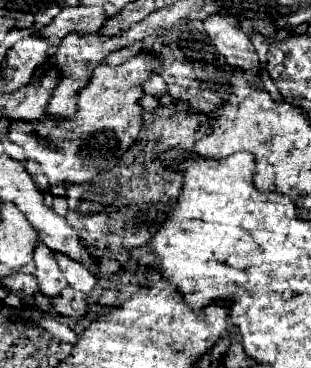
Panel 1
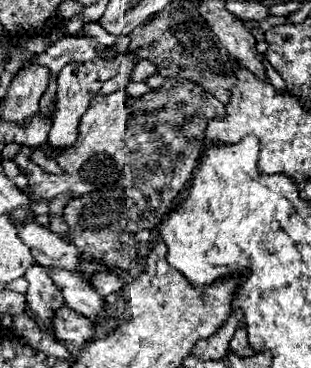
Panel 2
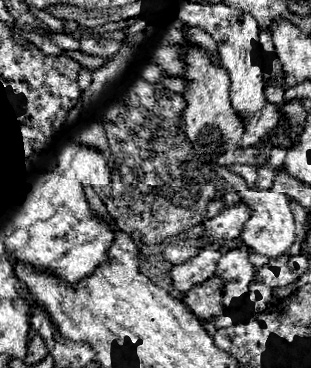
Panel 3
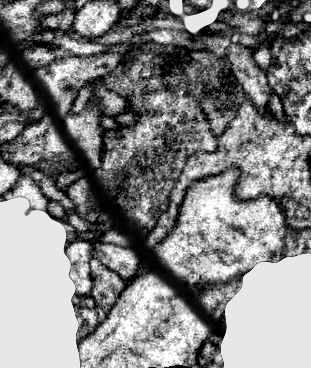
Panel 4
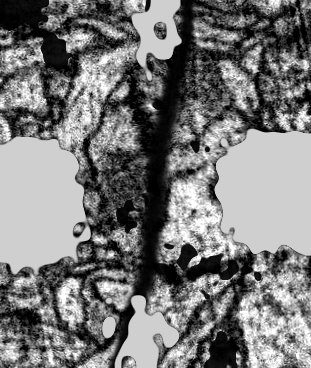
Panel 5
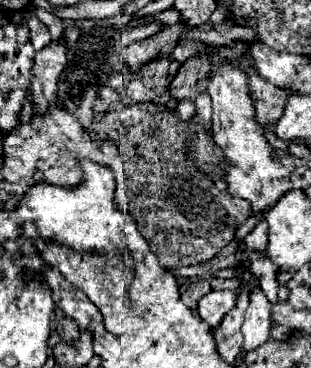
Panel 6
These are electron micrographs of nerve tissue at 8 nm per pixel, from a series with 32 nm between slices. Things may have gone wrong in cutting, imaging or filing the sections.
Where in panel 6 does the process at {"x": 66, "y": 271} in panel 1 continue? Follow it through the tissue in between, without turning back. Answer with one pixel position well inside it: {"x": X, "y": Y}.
{"x": 212, "y": 307}

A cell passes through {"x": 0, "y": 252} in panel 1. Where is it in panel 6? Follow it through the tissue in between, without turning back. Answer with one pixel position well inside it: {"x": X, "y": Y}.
{"x": 294, "y": 235}

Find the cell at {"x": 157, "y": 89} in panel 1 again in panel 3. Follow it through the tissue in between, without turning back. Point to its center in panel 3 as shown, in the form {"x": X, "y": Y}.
{"x": 168, "y": 60}

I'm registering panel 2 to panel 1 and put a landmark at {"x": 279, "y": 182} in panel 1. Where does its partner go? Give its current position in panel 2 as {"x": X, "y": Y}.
{"x": 285, "y": 164}

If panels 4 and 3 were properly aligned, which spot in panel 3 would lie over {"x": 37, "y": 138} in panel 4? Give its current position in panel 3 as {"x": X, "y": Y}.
{"x": 268, "y": 122}

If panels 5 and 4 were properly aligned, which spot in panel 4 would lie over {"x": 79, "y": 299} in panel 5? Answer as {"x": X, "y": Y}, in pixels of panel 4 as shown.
{"x": 87, "y": 270}

